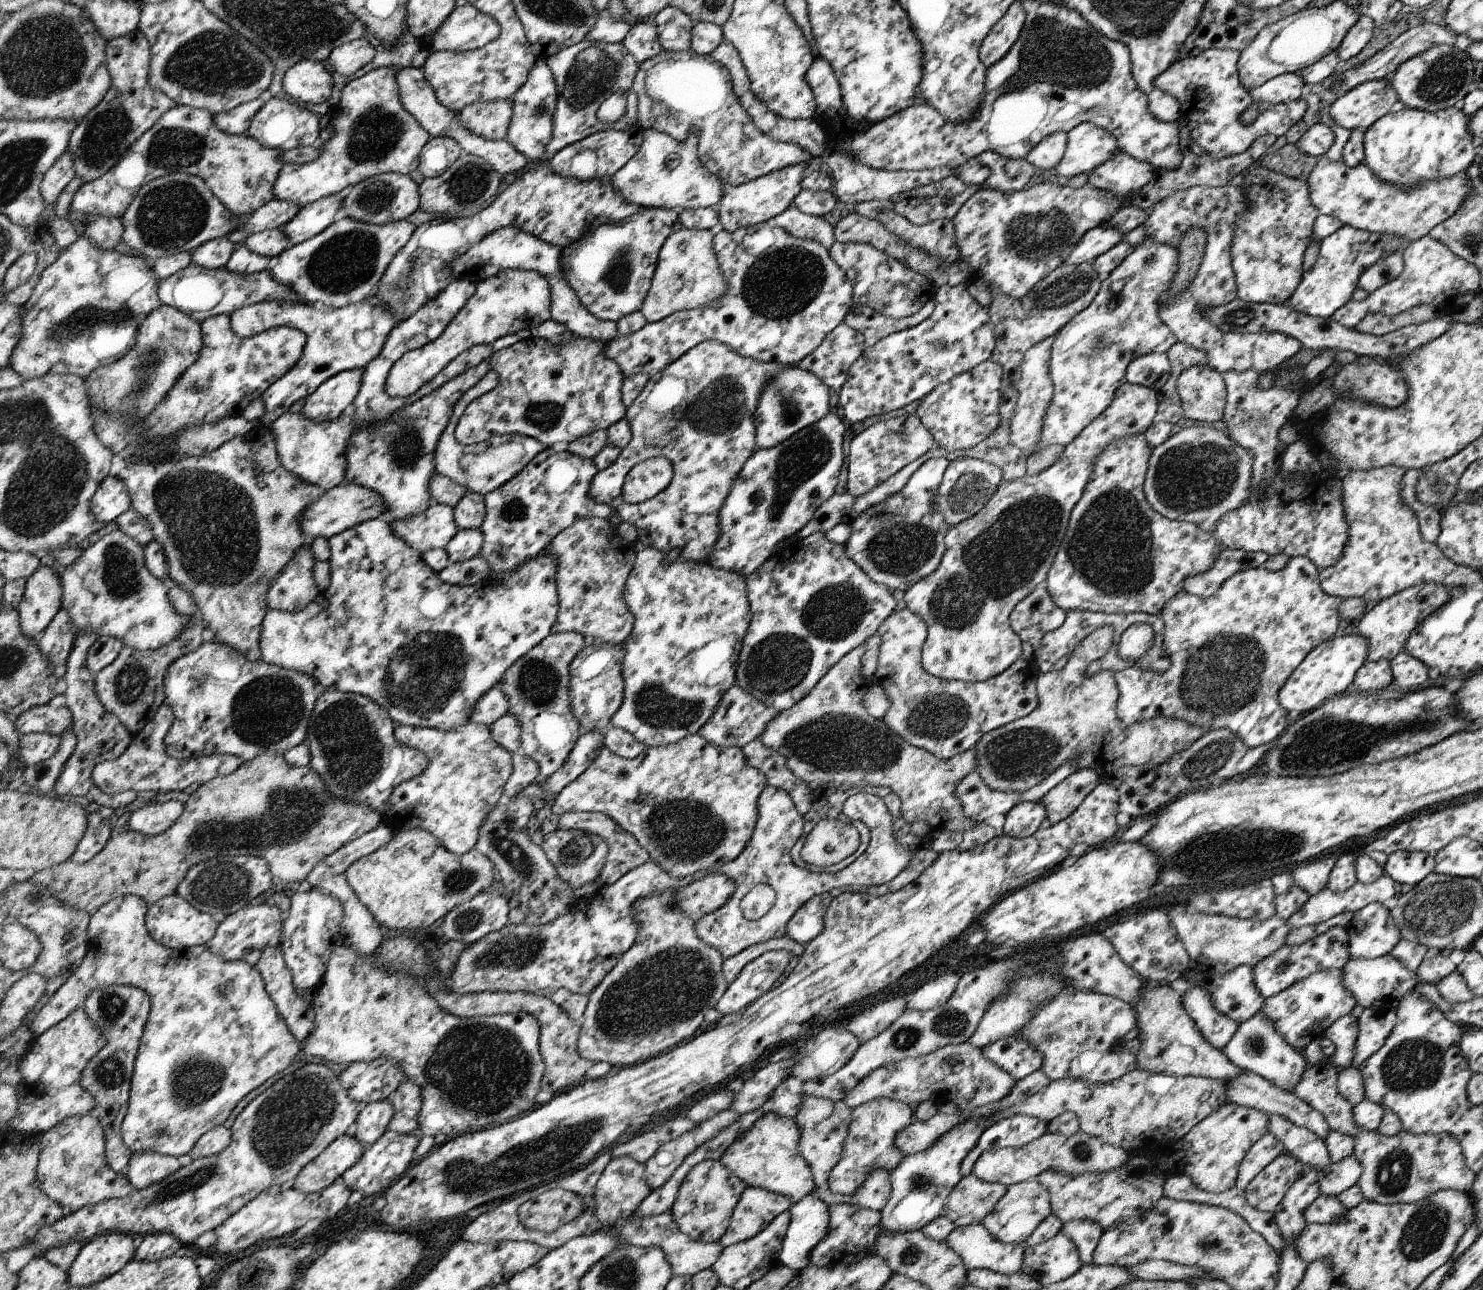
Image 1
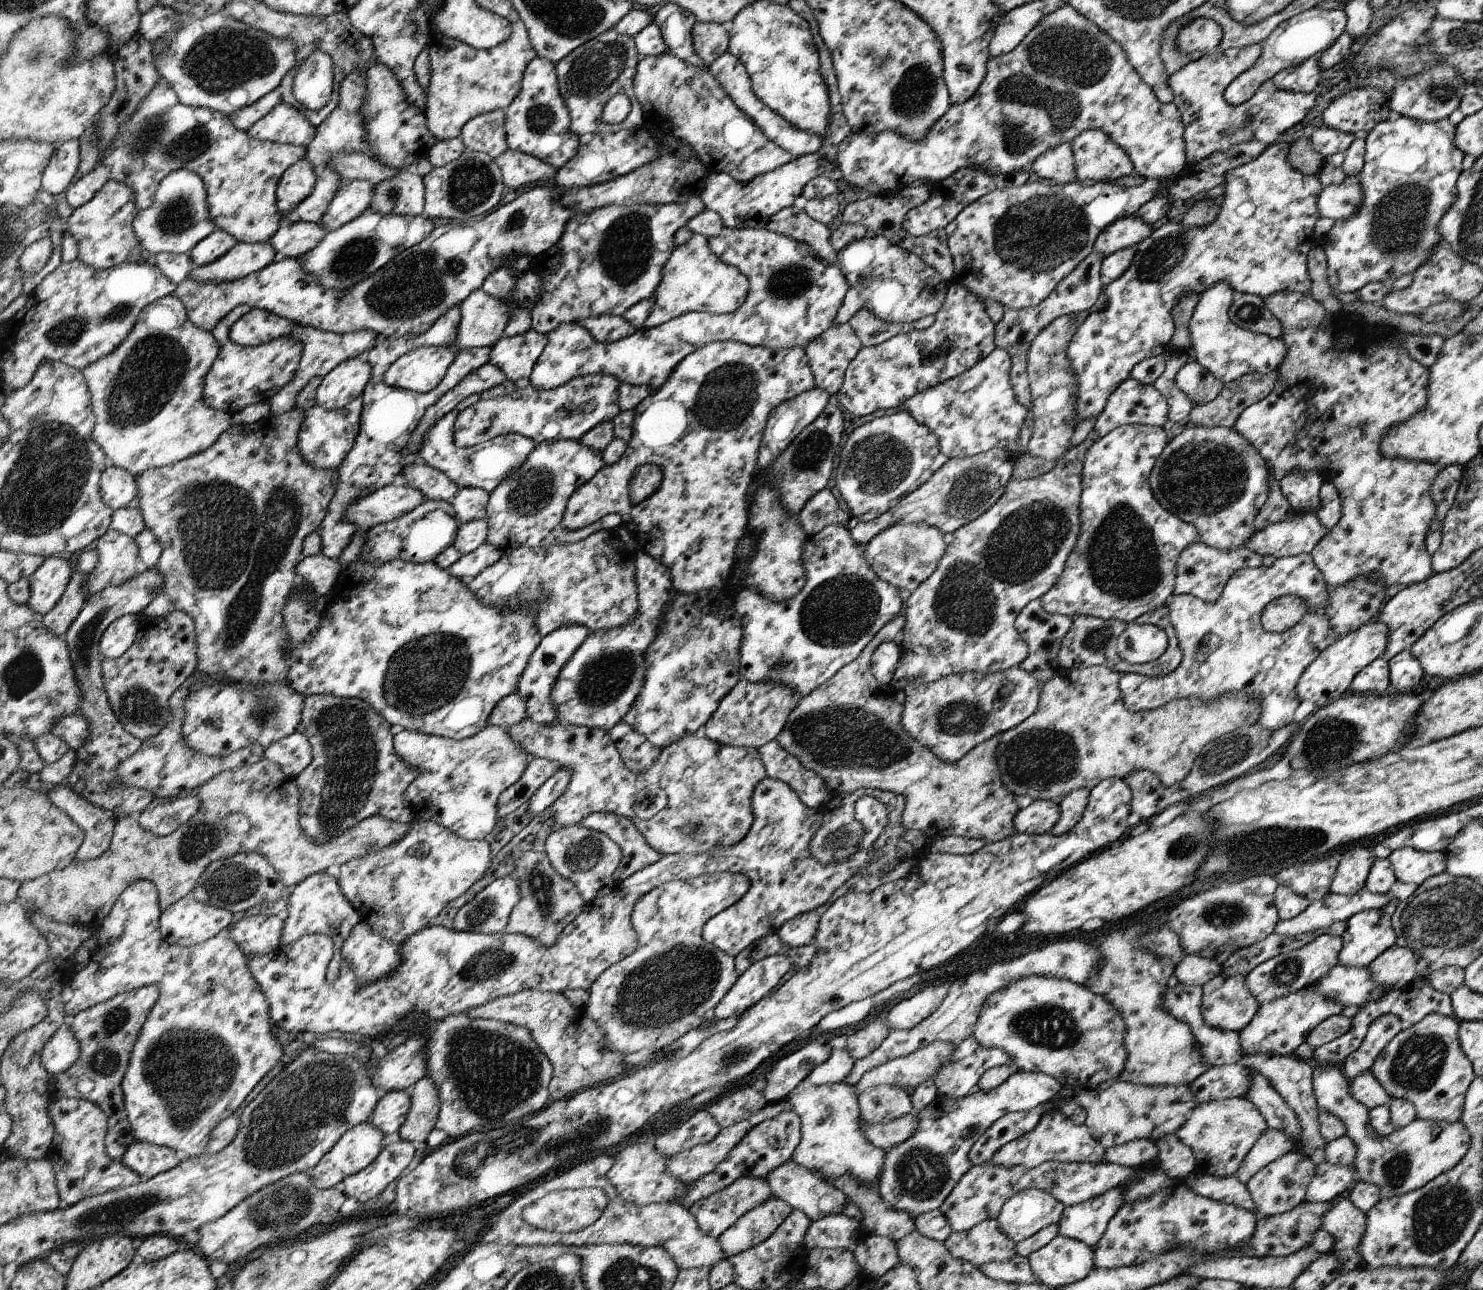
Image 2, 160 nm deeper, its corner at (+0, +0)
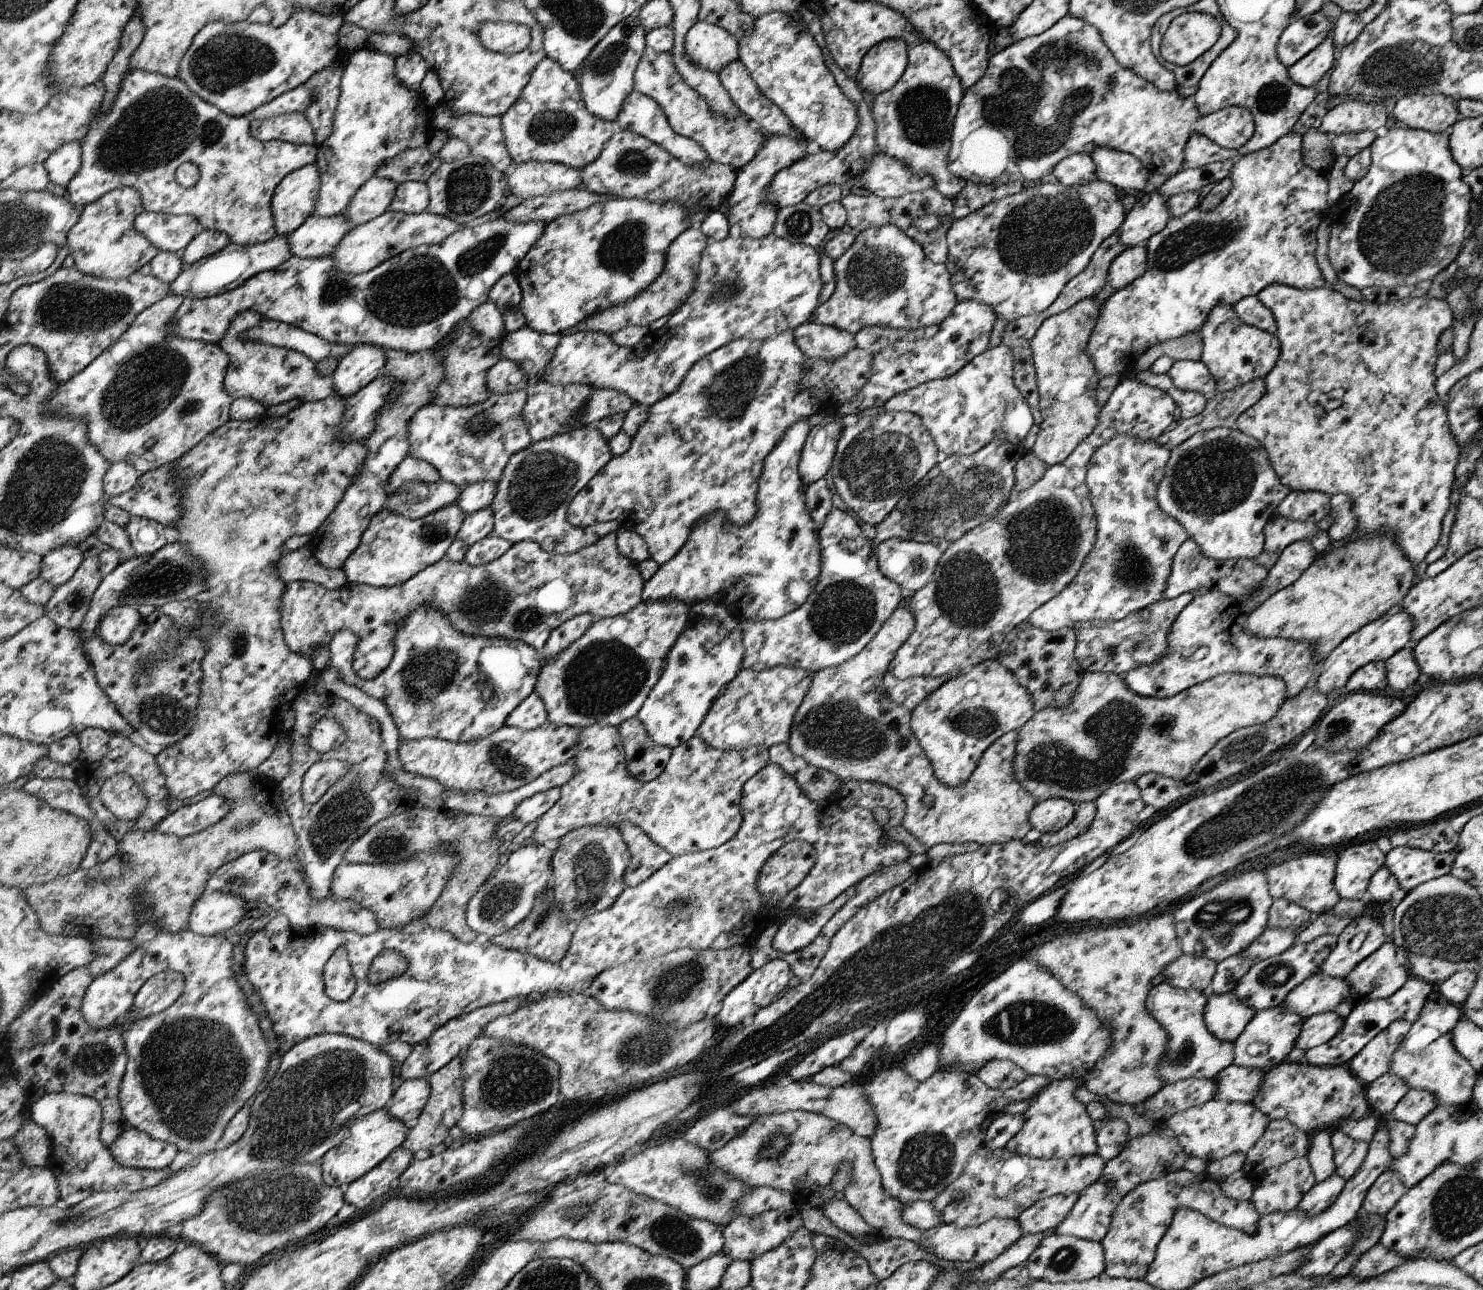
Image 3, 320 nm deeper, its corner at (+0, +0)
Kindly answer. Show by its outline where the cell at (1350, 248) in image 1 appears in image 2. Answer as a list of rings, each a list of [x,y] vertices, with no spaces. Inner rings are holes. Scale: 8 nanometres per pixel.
[[[1400,117],[1396,121],[1392,122],[1386,120],[1378,123],[1368,134],[1364,136],[1365,143],[1365,163],[1363,169],[1360,171],[1359,183],[1362,187],[1363,199],[1359,204],[1359,207],[1355,210],[1353,215],[1350,215],[1347,219],[1338,219],[1334,221],[1331,229],[1326,233],[1326,244],[1323,249],[1327,258],[1327,275],[1329,283],[1334,294],[1342,293],[1356,293],[1363,286],[1374,281],[1397,281],[1404,275],[1412,275],[1418,267],[1421,267],[1426,261],[1430,260],[1433,256],[1433,250],[1437,245],[1442,243],[1442,235],[1438,232],[1439,222],[1442,220],[1446,211],[1452,206],[1453,202],[1457,198],[1457,180],[1460,174],[1462,174],[1462,159],[1465,154],[1459,148],[1456,148],[1454,144],[1454,135],[1456,132],[1456,126],[1450,124],[1448,119],[1442,119],[1433,123],[1422,122],[1421,120],[1414,120],[1408,117]]]

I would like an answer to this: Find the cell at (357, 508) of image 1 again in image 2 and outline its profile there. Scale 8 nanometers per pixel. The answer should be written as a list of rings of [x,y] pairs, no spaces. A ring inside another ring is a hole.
[[[391,484],[353,503],[345,519],[367,531],[374,525],[399,519],[426,500],[414,487]]]

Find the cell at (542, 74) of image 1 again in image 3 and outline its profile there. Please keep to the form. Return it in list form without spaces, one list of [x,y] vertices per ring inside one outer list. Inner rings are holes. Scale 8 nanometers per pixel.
[[[547,56],[536,65],[536,68],[531,72],[528,84],[521,90],[521,95],[508,112],[501,116],[501,119],[505,142],[514,164],[540,161],[562,163],[582,170],[601,156],[605,150],[606,142],[610,142],[613,134],[618,130],[615,122],[605,122],[603,118],[590,112],[586,102],[583,101],[581,86],[575,76],[566,71],[561,63]]]

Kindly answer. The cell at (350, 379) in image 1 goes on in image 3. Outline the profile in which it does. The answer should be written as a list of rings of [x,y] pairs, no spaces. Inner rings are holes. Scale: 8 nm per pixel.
[[[372,343],[354,346],[340,358],[332,374],[336,396],[349,401],[358,389],[382,374],[386,359],[382,347]]]

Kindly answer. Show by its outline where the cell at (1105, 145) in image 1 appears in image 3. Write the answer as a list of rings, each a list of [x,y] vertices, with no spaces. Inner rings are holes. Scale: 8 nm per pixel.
[[[1108,147],[1093,149],[1090,156],[1094,158],[1097,166],[1098,180],[1133,193],[1144,193],[1150,188],[1148,176],[1152,172],[1148,171],[1135,156]]]

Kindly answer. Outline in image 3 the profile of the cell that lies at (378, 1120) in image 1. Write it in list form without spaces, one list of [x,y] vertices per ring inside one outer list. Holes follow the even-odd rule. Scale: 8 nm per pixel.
[[[406,1079],[400,1082],[388,1112],[412,1126],[425,1110],[430,1097],[431,1082],[428,1079]]]

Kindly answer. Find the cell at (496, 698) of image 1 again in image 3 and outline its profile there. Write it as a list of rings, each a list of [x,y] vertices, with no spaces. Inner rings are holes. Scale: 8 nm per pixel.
[[[534,690],[528,698],[518,705],[515,712],[507,719],[507,724],[529,731],[537,729],[548,722],[549,713],[545,703],[539,698],[539,693]]]

